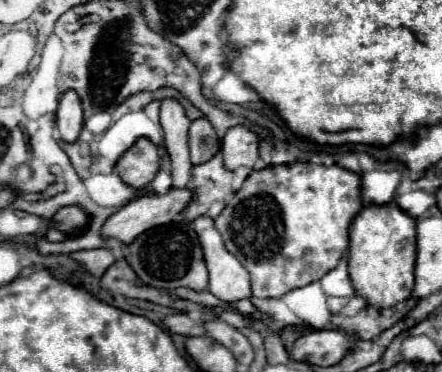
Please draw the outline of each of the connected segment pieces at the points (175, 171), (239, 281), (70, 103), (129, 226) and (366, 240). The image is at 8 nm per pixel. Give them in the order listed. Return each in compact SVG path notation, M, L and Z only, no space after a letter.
M162 100L160 124L164 130L164 144L172 162L172 188L186 188L192 168L188 158L190 120L176 100Z
M200 216L192 226L198 234L210 274L208 290L226 304L250 298L250 276L246 268L224 248L222 236L214 228L214 220Z
M68 90L58 104L56 110L56 126L60 140L76 142L82 130L82 104L74 90Z
M170 190L162 196L158 194L146 194L138 200L132 200L130 204L126 204L124 208L120 208L114 216L110 216L102 230L100 230L100 236L104 240L110 240L110 238L116 238L120 240L122 244L132 244L140 234L144 234L146 230L154 228L154 226L164 226L164 224L170 224L182 210L184 206L190 202L190 192L188 190Z
M394 204L364 206L350 228L348 274L358 296L376 310L392 308L410 298L416 262L416 220Z

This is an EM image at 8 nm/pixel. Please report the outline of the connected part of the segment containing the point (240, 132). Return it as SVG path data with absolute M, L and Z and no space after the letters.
M234 126L222 138L222 156L226 170L236 170L240 166L252 168L258 160L258 138L244 126Z

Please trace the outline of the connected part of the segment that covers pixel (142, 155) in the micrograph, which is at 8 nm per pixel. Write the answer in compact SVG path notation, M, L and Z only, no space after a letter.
M140 138L116 162L116 172L124 184L132 188L146 188L158 172L158 160L158 148L148 138Z

